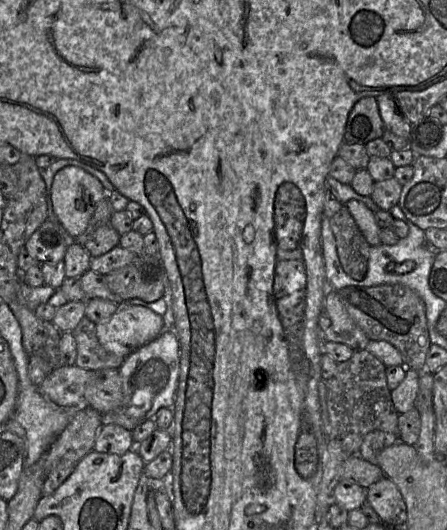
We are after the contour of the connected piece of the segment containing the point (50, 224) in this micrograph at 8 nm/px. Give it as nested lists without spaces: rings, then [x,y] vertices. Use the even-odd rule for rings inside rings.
[[[49,209],[49,217],[31,235],[24,249],[41,264],[59,262],[75,240]]]

